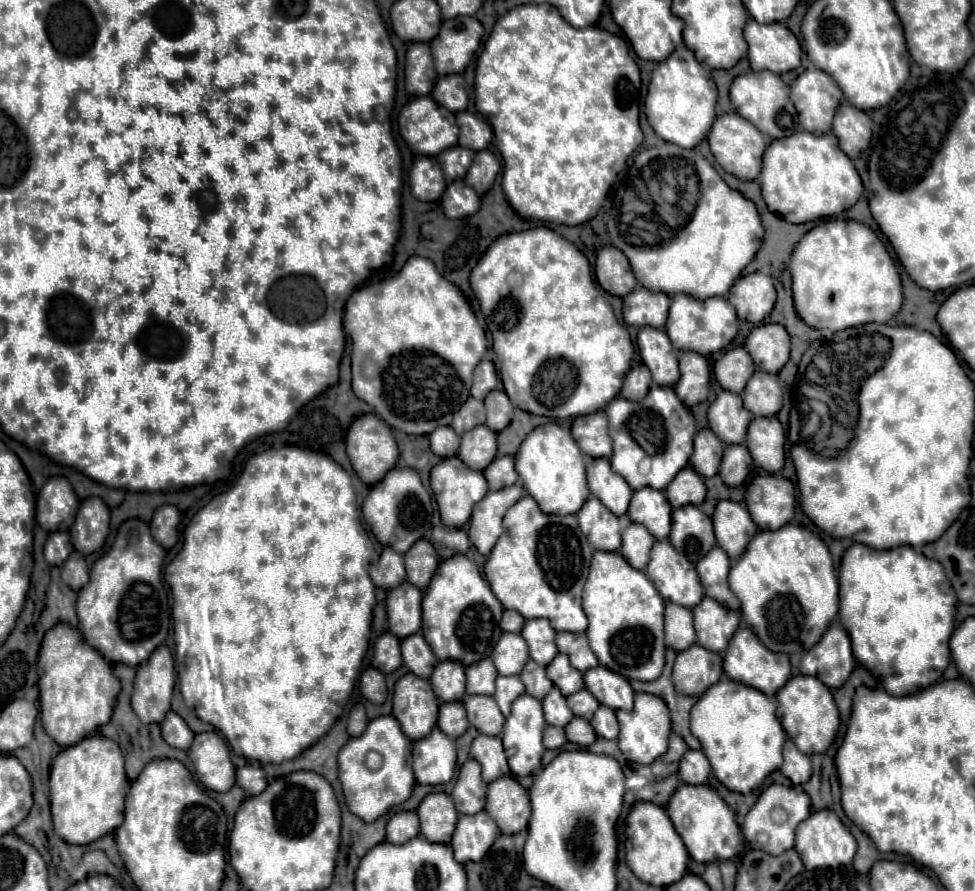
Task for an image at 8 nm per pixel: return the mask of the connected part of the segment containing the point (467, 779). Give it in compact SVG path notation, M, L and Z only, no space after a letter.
M468 759L458 771L458 779L456 779L456 785L452 791L452 799L456 803L458 813L474 815L474 813L482 811L484 803L486 803L486 789L488 789L488 785L482 783L478 761Z

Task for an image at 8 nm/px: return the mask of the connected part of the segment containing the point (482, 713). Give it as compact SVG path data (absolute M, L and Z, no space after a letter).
M466 695L462 699L468 721L472 727L476 727L484 735L500 735L504 727L504 715L498 711L498 705L494 703L494 697L490 695Z

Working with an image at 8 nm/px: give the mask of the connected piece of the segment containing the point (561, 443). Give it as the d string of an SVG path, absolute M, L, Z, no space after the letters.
M546 423L532 429L518 449L516 471L520 475L524 489L530 493L530 497L536 499L542 513L552 515L576 513L590 495L586 485L584 459L576 441L570 435L568 425L562 427L558 423Z

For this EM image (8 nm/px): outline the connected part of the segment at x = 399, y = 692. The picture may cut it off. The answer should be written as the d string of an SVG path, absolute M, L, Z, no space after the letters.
M406 673L396 681L392 697L392 715L398 719L402 731L418 741L426 737L438 719L438 705L430 681Z

